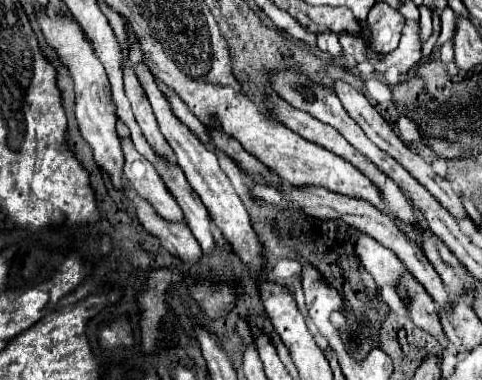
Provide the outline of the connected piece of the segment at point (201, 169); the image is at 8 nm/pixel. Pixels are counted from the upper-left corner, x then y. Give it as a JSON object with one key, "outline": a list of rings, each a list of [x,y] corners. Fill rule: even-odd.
{"outline":[[[128,27],[128,37],[130,37],[130,41],[132,41],[132,49],[130,49],[130,59],[128,59],[128,61],[130,61],[130,65],[134,67],[134,71],[136,71],[138,79],[140,79],[140,83],[142,83],[142,87],[144,87],[148,99],[150,99],[150,103],[152,103],[152,109],[154,109],[154,115],[156,115],[156,119],[158,119],[160,131],[162,131],[162,135],[166,137],[166,141],[168,141],[168,145],[172,147],[172,151],[176,153],[176,159],[178,159],[180,169],[184,171],[184,175],[186,175],[186,179],[188,179],[188,183],[190,183],[190,187],[192,187],[194,193],[202,199],[202,203],[206,205],[206,209],[208,209],[208,213],[212,215],[214,223],[220,227],[222,235],[224,235],[224,237],[228,239],[228,243],[234,247],[234,251],[238,253],[238,257],[250,267],[250,271],[252,271],[254,275],[260,275],[260,273],[262,273],[262,267],[264,267],[264,257],[260,255],[260,243],[258,243],[258,237],[256,237],[256,233],[254,233],[254,229],[252,229],[252,225],[250,225],[250,217],[248,217],[248,213],[246,213],[246,207],[242,205],[242,201],[240,201],[238,193],[234,191],[234,187],[232,187],[230,179],[226,177],[226,173],[220,169],[218,159],[216,159],[216,153],[210,151],[196,135],[192,135],[192,131],[190,131],[186,125],[182,125],[182,123],[172,115],[168,101],[164,99],[164,95],[162,95],[162,93],[158,91],[158,87],[156,87],[154,75],[150,73],[150,69],[146,67],[146,63],[142,63],[142,51],[140,51],[140,47],[138,47],[138,43],[136,43],[134,33],[130,31],[130,27]]]}

